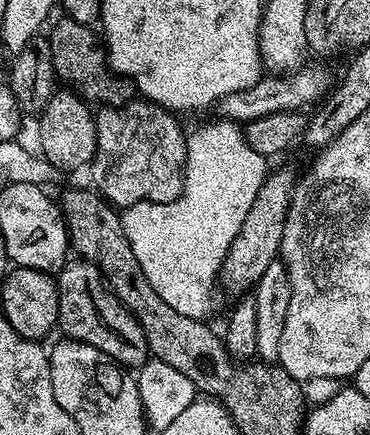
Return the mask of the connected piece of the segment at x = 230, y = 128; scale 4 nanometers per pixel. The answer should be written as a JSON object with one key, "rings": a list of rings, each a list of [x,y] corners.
{"rings":[[[221,118],[217,124],[206,125],[193,136],[191,133],[188,156],[184,159],[184,190],[177,200],[168,204],[138,200],[123,209],[122,227],[130,242],[130,250],[134,250],[134,258],[138,258],[138,266],[142,266],[142,274],[146,274],[158,298],[162,298],[166,306],[178,310],[178,314],[186,314],[186,318],[195,320],[207,317],[212,308],[212,291],[218,288],[220,267],[265,182],[264,164],[265,157],[258,155],[244,139],[241,125]]]}

